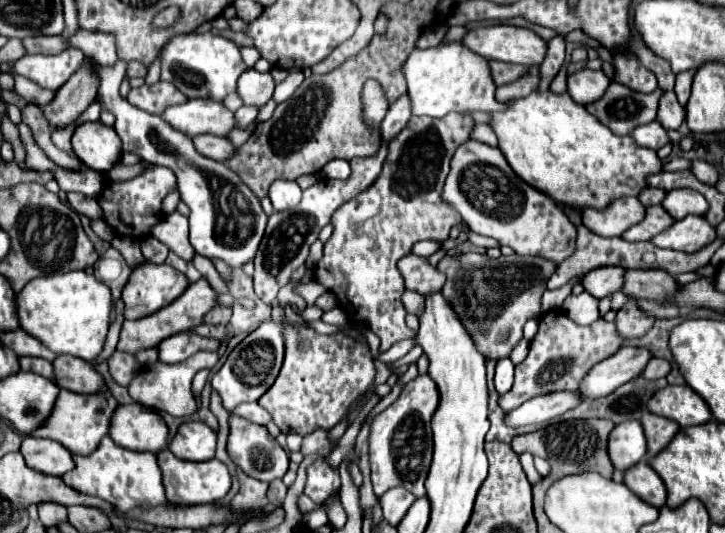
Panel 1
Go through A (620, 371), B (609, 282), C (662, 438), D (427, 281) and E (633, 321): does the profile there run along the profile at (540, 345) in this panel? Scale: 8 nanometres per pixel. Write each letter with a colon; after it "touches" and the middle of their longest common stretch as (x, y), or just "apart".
A: touches (599, 362)
B: apart
C: apart
D: apart
E: touches (619, 332)

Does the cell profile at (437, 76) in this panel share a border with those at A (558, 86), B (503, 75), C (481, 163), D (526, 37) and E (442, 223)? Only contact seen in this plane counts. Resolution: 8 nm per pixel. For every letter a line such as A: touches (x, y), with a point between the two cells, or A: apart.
A: apart
B: touches (491, 72)
C: apart
D: touches (474, 51)
E: touches (440, 117)

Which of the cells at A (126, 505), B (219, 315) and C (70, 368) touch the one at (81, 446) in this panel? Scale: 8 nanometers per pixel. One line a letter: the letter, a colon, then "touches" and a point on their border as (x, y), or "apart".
A: touches (92, 451)
B: apart
C: touches (82, 393)

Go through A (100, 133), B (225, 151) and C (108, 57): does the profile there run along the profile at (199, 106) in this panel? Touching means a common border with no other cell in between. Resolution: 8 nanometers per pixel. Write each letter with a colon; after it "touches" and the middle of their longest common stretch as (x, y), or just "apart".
A: apart
B: touches (210, 134)
C: apart

